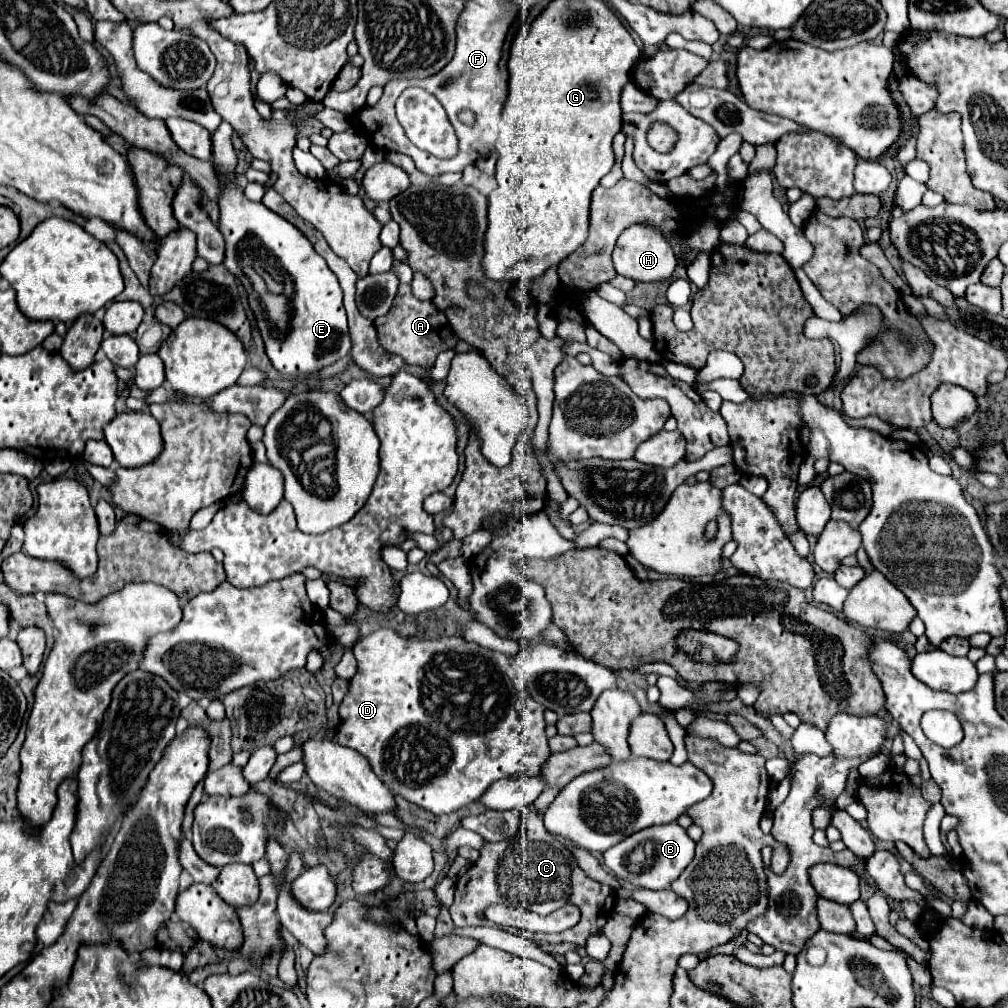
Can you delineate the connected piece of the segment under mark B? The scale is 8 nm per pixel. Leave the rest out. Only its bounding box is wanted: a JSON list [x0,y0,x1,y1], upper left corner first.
[604,823,694,889]

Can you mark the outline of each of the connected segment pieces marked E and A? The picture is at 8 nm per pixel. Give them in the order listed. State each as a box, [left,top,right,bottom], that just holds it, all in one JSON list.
[[212,123,352,375],[374,283,458,367]]

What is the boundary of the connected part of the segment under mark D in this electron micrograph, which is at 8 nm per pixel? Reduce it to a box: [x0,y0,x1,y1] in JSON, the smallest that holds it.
[336,627,550,815]

